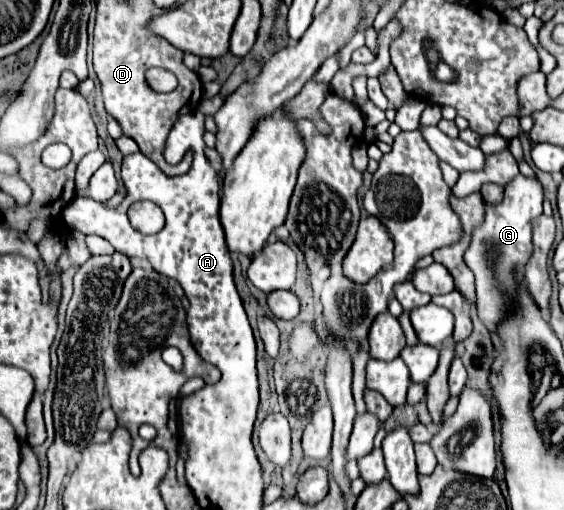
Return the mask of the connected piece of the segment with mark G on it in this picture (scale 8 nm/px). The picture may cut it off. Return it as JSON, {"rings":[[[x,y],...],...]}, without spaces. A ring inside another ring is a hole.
{"rings":[[[520,174],[504,188],[504,198],[500,204],[486,202],[484,222],[472,230],[472,238],[464,254],[464,262],[476,278],[478,318],[492,334],[496,334],[496,328],[504,320],[508,320],[518,308],[516,294],[520,284],[516,278],[516,270],[526,266],[532,256],[534,250],[532,220],[542,216],[542,200],[544,200],[544,192],[540,182],[536,178],[526,178]]]}

